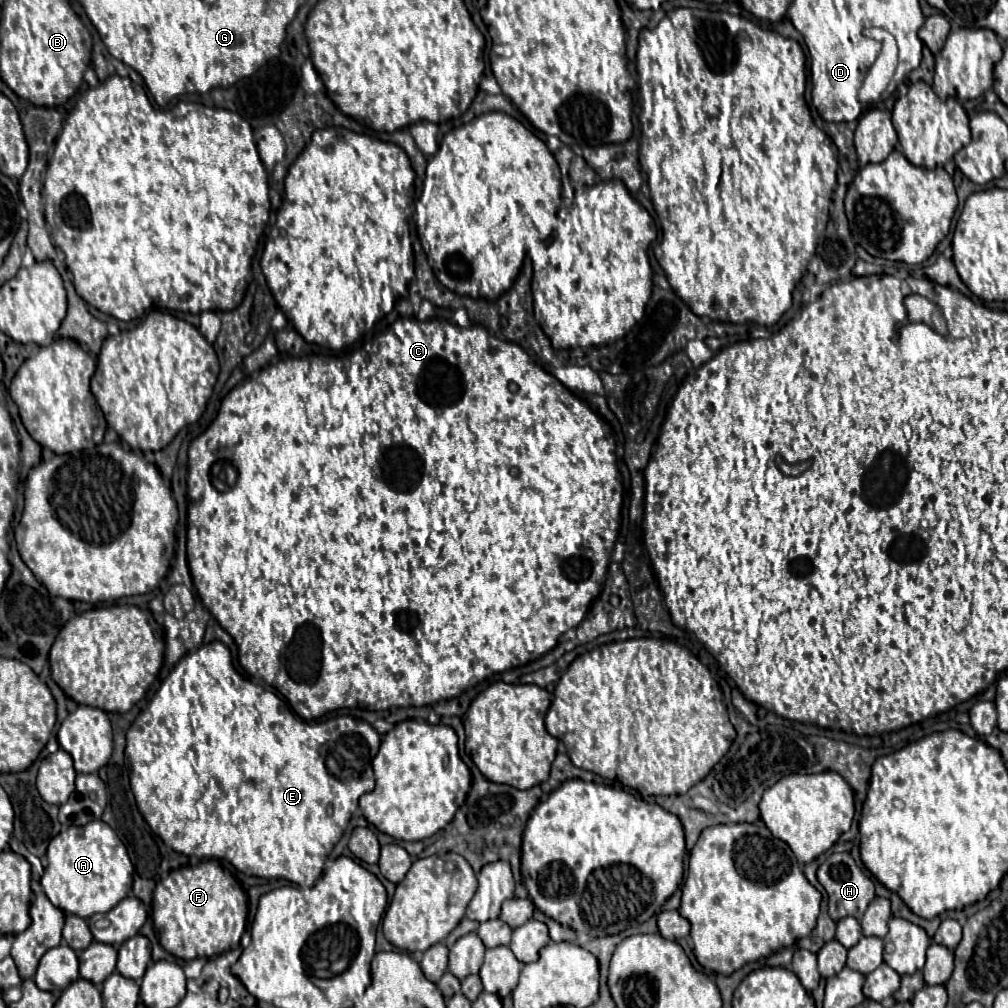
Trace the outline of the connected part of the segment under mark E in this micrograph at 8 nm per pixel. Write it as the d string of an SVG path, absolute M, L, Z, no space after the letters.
M211 642L207 646L199 646L193 652L187 652L177 666L171 670L171 674L165 678L163 686L157 690L153 700L149 702L147 710L141 712L131 728L127 730L127 766L129 766L129 780L131 790L137 800L137 808L151 826L151 830L175 852L181 852L185 856L199 856L199 858L219 858L231 862L237 870L241 870L247 876L259 876L259 878L285 878L289 882L295 882L299 886L313 886L315 880L321 876L325 860L333 846L343 836L343 830L347 828L347 822L351 814L357 808L357 802L361 794L371 792L375 786L371 762L379 750L381 736L379 732L365 720L353 718L353 716L335 716L327 720L303 720L297 714L291 712L289 704L281 700L275 692L265 690L263 686L247 680L241 676L231 660L231 652L223 642Z

